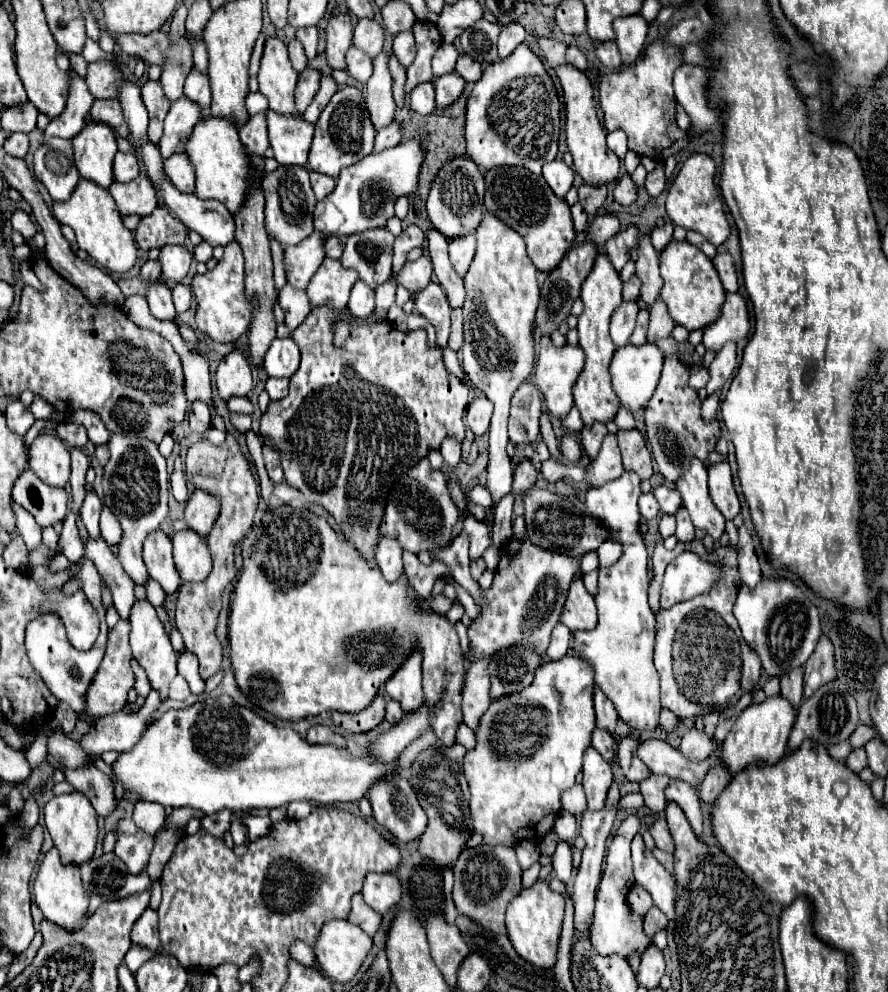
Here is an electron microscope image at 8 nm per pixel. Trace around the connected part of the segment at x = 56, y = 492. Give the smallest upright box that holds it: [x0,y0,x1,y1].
[12,470,68,526]

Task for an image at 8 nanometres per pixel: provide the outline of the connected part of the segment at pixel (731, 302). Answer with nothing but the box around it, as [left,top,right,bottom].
[704,292,750,350]

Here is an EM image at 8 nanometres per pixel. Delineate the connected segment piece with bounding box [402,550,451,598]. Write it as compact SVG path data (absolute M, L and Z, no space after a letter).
M404 552L402 554L402 560L404 560L404 574L408 578L408 582L416 588L416 592L422 596L422 598L428 598L428 594L432 592L432 586L434 586L434 580L436 576L448 576L451 577L451 572L441 562L434 562L432 566L424 566L412 552Z

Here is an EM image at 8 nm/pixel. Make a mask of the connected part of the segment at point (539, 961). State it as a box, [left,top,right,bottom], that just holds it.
[506,880,564,968]

